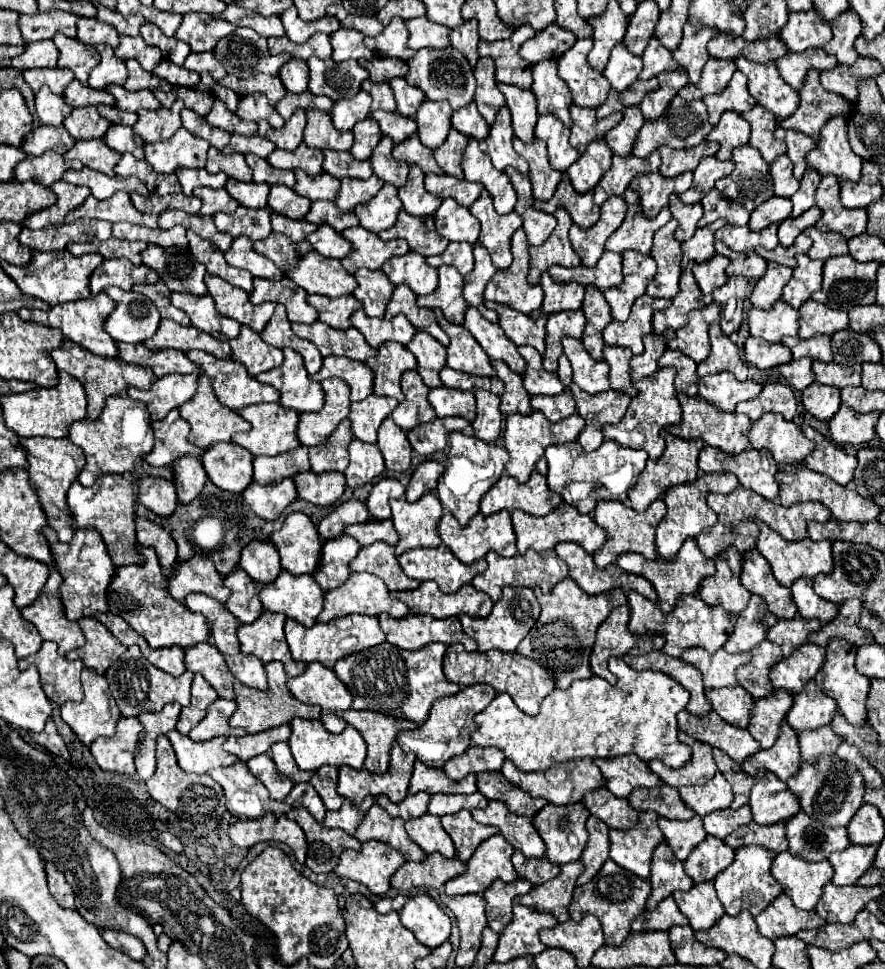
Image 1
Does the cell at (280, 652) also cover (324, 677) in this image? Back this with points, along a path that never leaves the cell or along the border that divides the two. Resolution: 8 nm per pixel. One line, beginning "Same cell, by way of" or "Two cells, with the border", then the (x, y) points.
Two cells, with the border (288, 678), (303, 675), (305, 669), (307, 668), (307, 664)

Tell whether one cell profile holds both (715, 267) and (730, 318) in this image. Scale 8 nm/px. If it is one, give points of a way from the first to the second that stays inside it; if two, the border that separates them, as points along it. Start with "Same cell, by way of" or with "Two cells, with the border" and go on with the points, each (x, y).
Two cells, with the border (712, 300), (713, 291), (715, 289), (718, 289), (719, 287), (722, 287), (727, 282), (728, 277)

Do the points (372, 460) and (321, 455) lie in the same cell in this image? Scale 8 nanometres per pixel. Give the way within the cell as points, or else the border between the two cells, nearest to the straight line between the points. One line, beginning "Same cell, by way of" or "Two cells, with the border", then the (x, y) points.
Two cells, with the border (343, 473), (345, 472), (345, 469), (348, 467), (349, 464), (348, 448), (351, 444), (351, 441), (354, 438)

